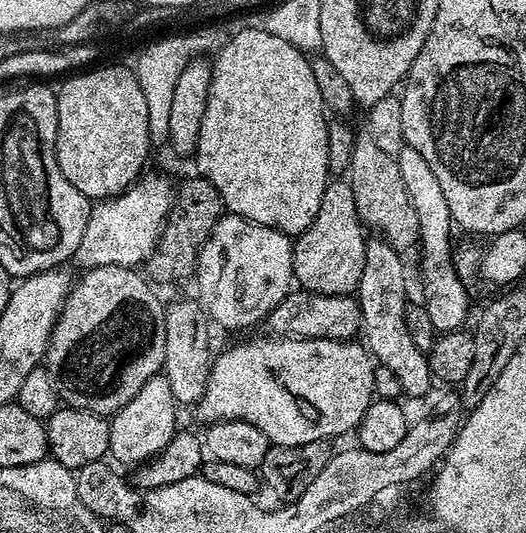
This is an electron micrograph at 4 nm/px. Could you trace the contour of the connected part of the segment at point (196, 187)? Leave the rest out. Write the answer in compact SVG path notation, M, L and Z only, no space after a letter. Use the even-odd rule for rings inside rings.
M193 175L190 181L179 185L169 218L161 228L161 238L157 241L155 251L143 265L148 280L153 283L159 281L163 285L173 285L176 281L187 280L188 277L190 280L197 272L197 260L203 243L207 243L215 223L222 215L219 191L215 191L215 187L206 177Z

